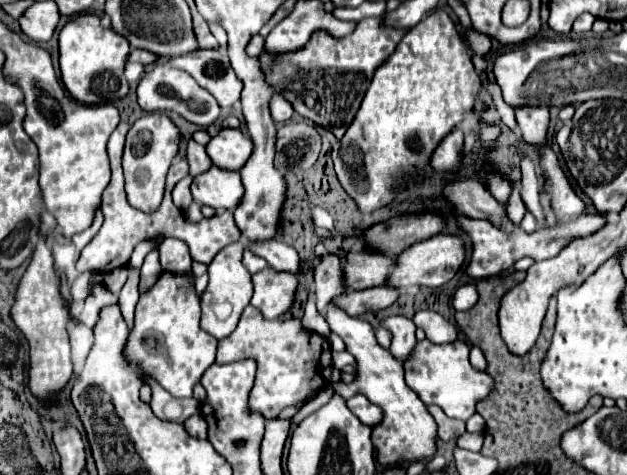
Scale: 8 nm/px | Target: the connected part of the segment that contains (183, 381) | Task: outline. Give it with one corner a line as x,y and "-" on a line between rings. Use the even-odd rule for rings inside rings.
163,272
159,280
147,292
139,296
139,302
135,306
133,328
129,330
123,352
127,362
135,368
141,382
147,382
147,378
153,378
159,386
163,386
175,398
193,396
195,384
201,382
205,368
209,368
215,362
215,350
217,350
217,338
209,336
207,332
199,328
199,318
201,318
199,294
195,292
195,276
189,272

